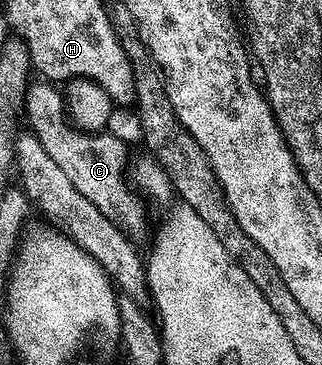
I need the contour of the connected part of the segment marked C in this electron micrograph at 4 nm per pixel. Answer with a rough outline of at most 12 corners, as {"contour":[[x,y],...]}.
{"contour":[[29,82],[22,115],[70,185],[129,236],[144,227],[127,145],[81,131],[61,88]]}

